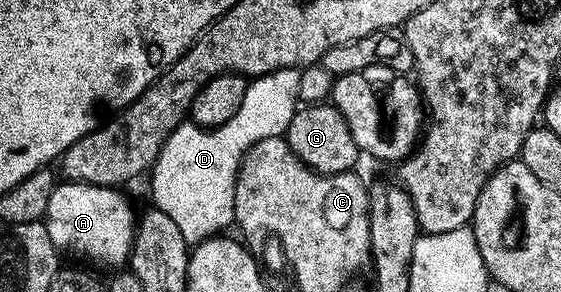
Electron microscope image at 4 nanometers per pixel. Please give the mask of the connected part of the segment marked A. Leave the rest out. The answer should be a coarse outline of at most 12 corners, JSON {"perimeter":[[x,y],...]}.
{"perimeter":[[56,183],[55,249],[126,265],[137,212],[118,187]]}

